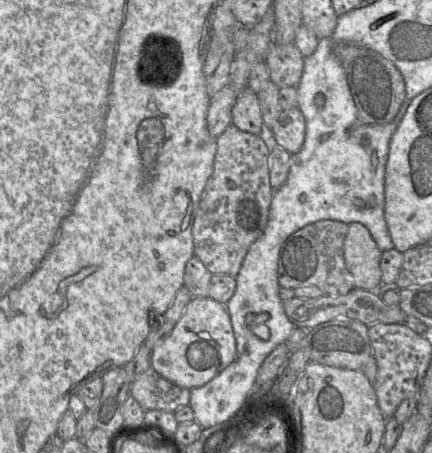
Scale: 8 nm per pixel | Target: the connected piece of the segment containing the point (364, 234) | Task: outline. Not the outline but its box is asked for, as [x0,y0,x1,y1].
[344,224,382,291]

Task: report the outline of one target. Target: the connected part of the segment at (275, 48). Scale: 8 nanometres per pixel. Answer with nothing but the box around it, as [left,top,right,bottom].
[266,43,304,87]

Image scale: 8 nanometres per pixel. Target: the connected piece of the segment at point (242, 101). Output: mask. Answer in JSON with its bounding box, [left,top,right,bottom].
[232,87,263,135]

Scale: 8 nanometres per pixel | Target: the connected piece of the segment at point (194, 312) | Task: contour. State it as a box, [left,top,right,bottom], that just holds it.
[150,296,236,387]

